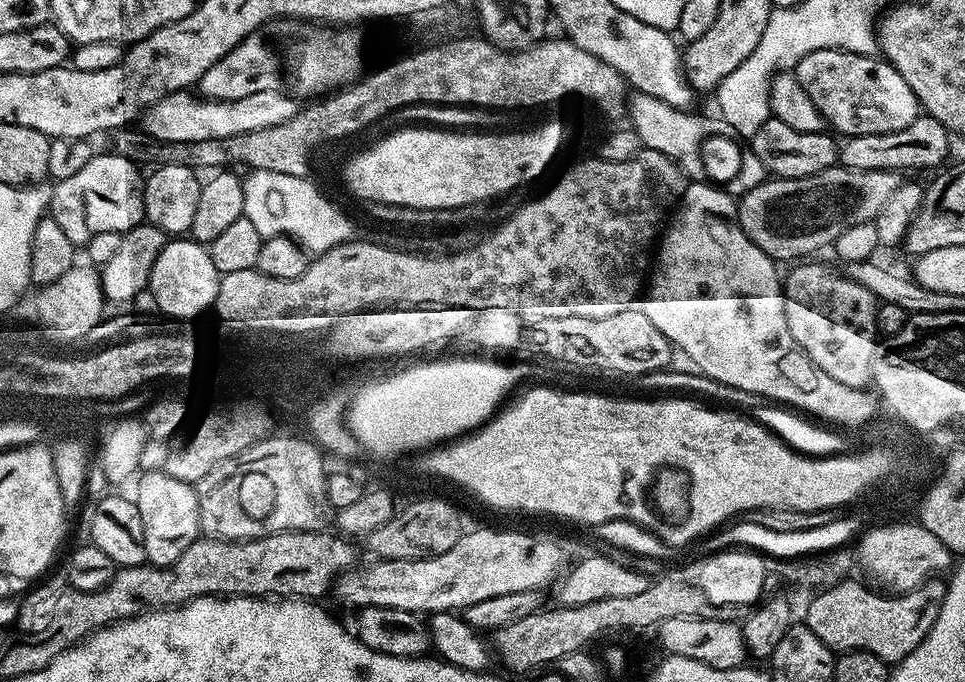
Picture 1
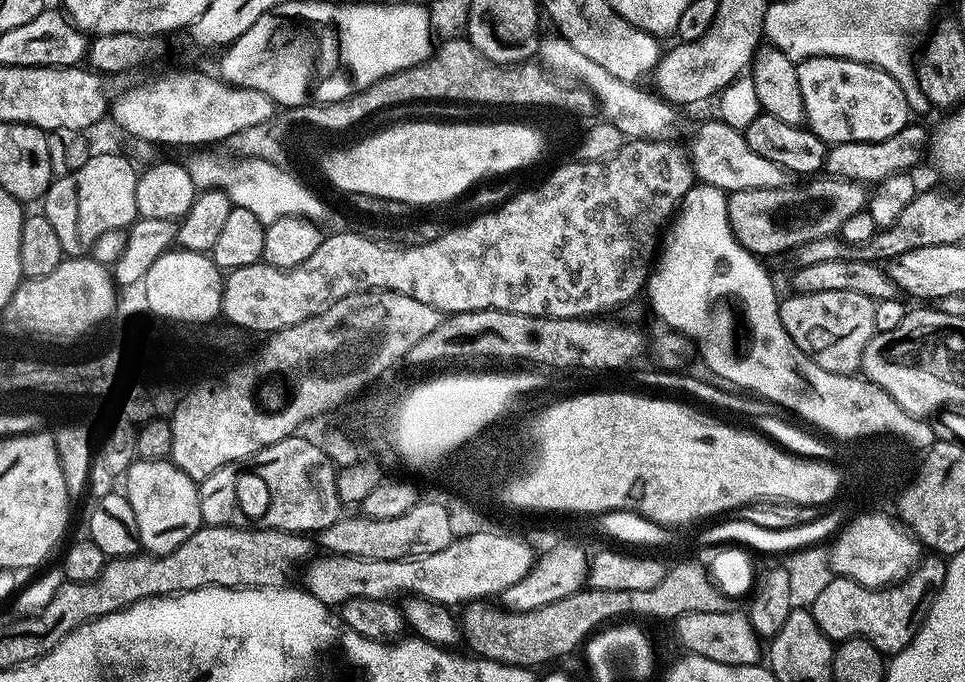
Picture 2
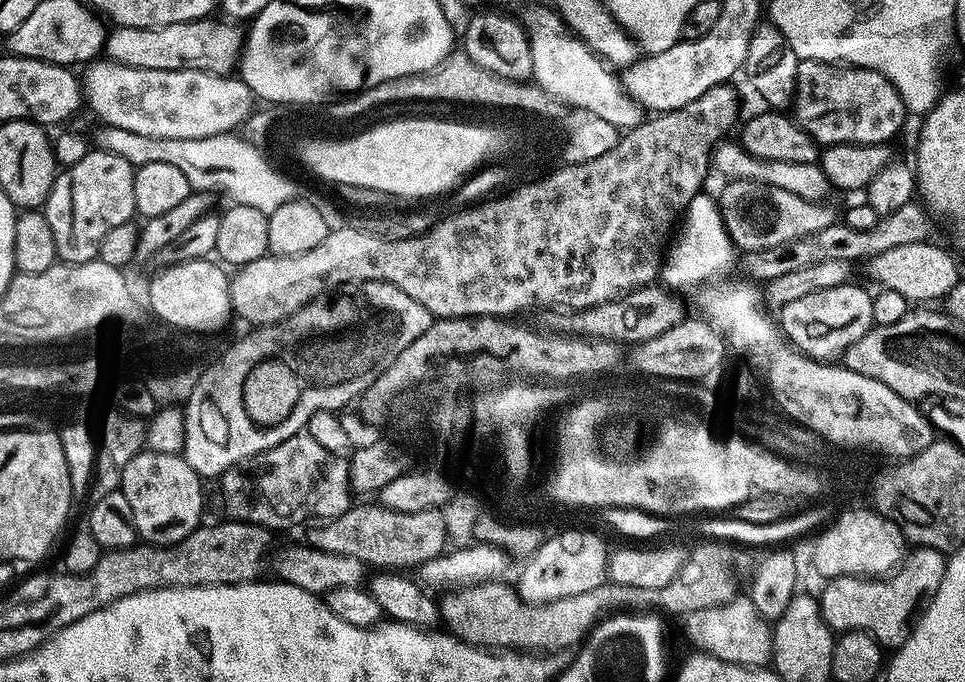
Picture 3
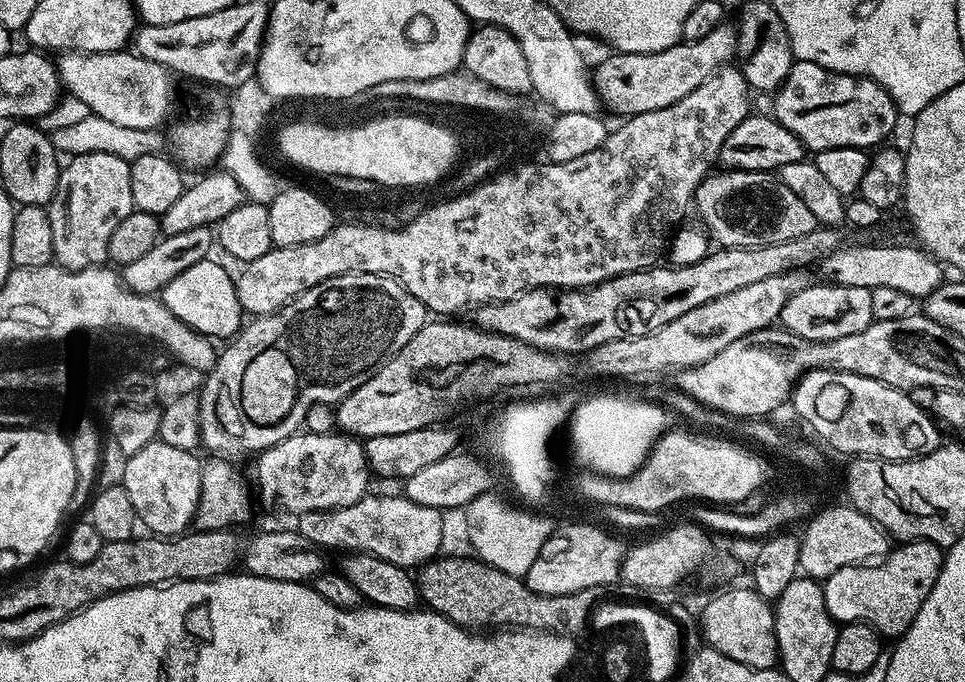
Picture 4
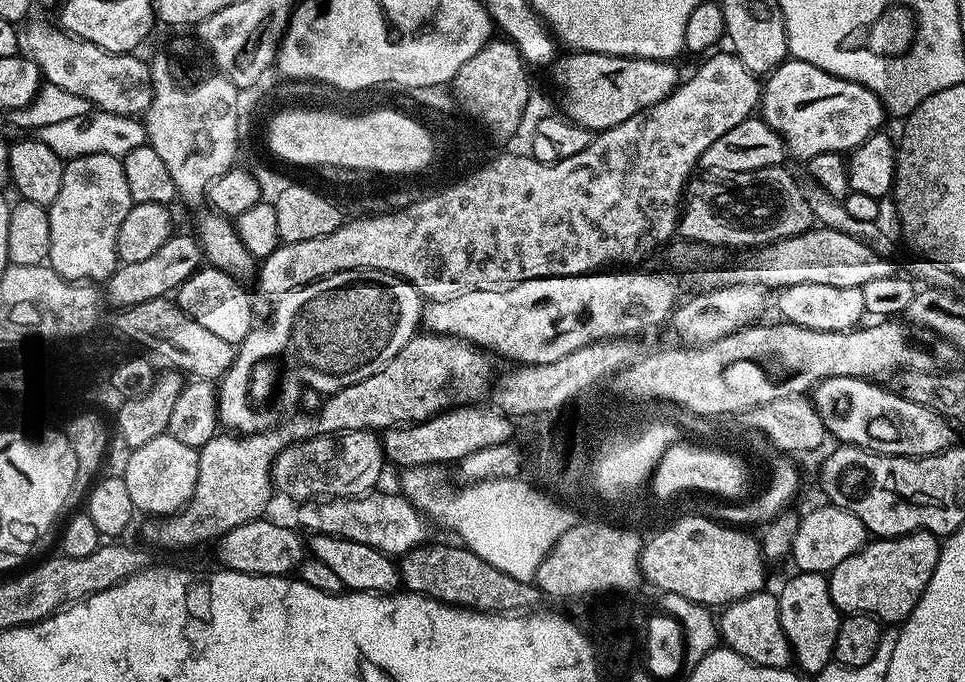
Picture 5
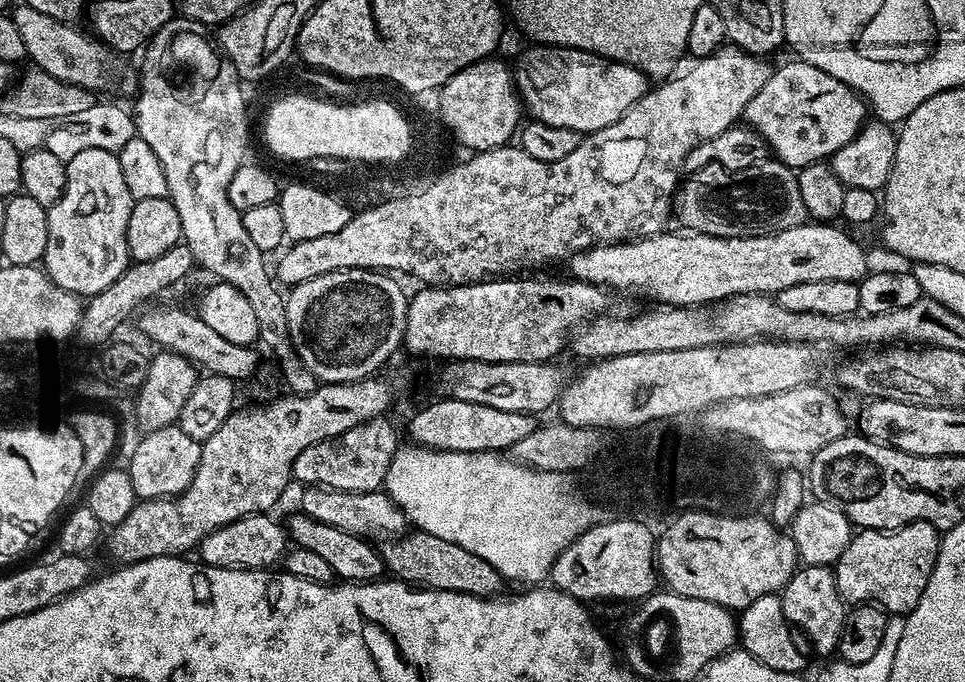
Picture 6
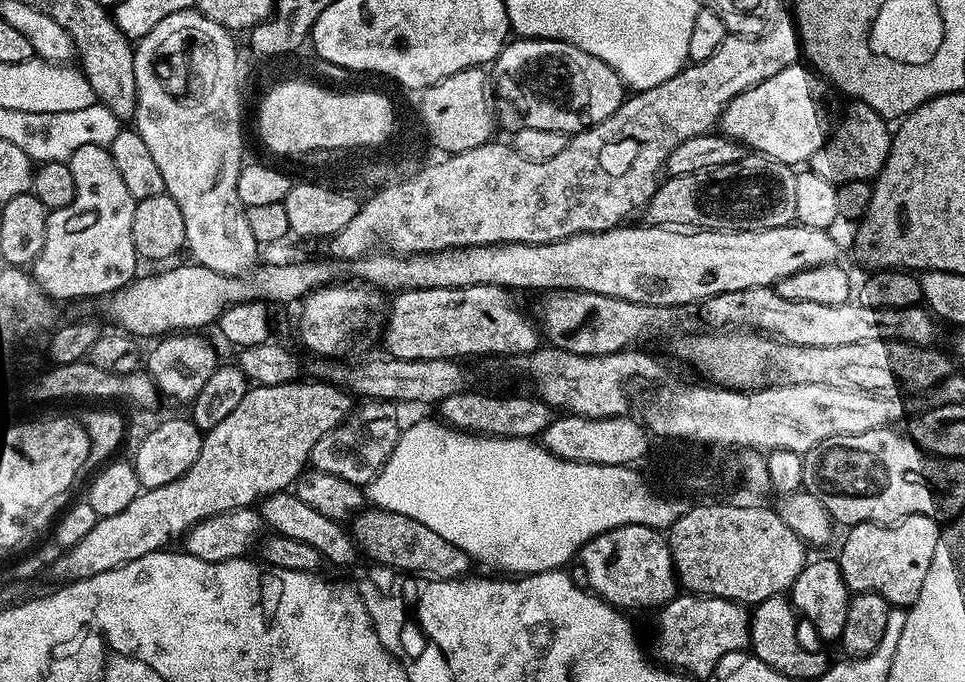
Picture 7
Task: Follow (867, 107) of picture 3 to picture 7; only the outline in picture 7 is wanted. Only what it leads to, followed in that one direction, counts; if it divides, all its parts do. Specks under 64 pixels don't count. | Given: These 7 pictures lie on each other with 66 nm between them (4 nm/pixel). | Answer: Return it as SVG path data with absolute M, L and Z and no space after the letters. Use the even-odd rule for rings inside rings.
M803 63L786 66L786 70L774 74L774 78L766 78L766 82L758 82L758 86L750 86L750 90L742 90L742 94L733 98L726 106L726 110L722 110L718 121L719 131L731 140L738 141L753 153L769 156L783 164L807 165L812 156L818 154L818 150L822 150L834 127L834 120L828 117L824 88L816 79L818 79L817 73Z

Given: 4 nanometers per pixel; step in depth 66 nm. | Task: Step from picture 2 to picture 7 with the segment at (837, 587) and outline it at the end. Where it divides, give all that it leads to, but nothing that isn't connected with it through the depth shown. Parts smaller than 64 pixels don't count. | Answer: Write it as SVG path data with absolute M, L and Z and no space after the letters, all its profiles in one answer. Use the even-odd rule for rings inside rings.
M907 516L895 524L853 524L845 532L838 559L849 593L873 592L897 608L915 604L942 538L941 525L934 518Z

